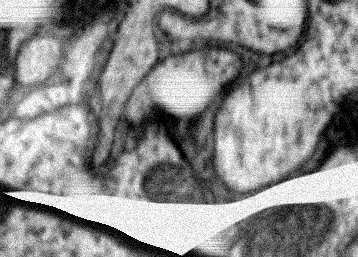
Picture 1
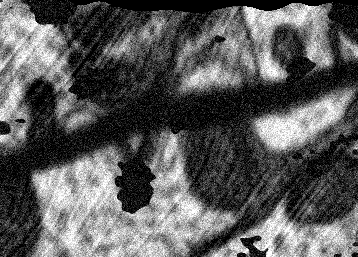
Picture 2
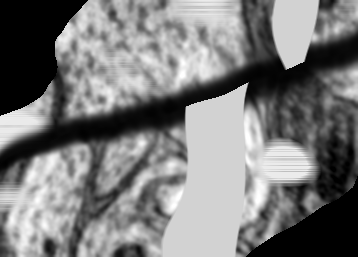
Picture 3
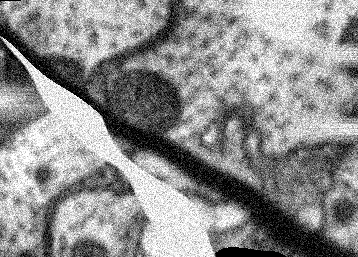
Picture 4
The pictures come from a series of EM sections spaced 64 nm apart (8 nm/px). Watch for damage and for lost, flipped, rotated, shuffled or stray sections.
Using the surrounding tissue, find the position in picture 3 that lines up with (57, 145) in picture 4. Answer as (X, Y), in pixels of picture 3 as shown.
(43, 217)

